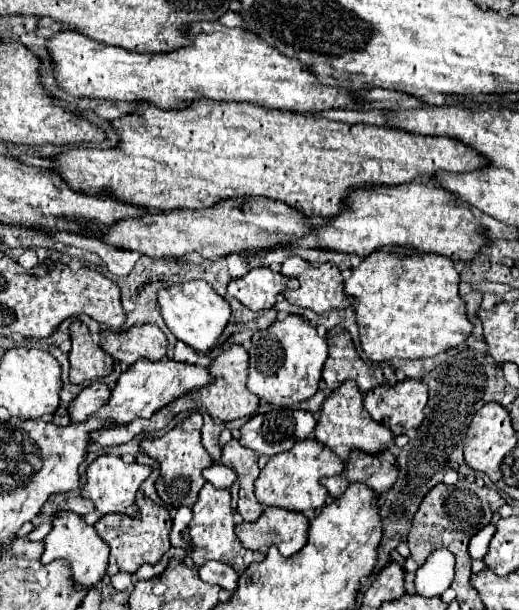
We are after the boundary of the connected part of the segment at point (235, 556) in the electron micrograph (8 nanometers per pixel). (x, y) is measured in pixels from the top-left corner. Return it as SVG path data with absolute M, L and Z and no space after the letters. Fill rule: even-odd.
M206 483L200 491L200 497L196 501L196 505L192 507L192 521L190 521L190 539L196 545L196 549L192 551L192 561L200 567L210 559L222 561L226 565L230 565L232 569L236 569L238 573L242 573L250 563L254 561L264 561L264 553L260 551L252 551L252 549L244 549L244 545L238 541L238 537L234 535L234 511L230 505L230 491L228 489L216 489L210 483Z

